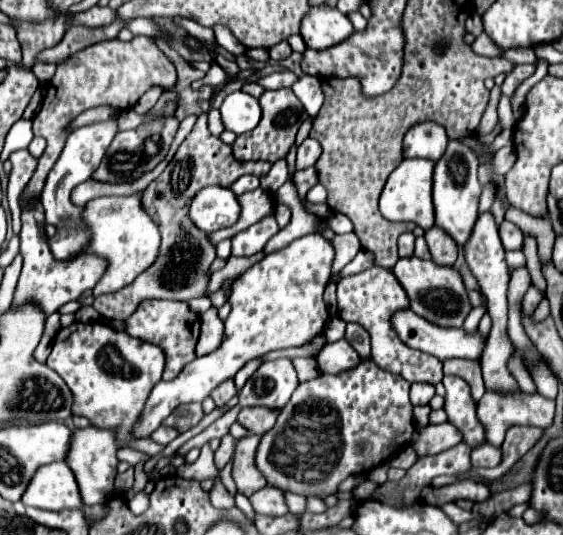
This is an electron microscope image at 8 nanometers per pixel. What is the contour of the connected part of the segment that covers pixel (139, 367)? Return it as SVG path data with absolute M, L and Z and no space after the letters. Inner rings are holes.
M79 323L59 329L47 365L61 375L73 393L73 417L85 417L97 429L115 433L115 441L137 441L135 425L141 421L151 389L161 381L165 355L161 347L125 335L105 323Z

